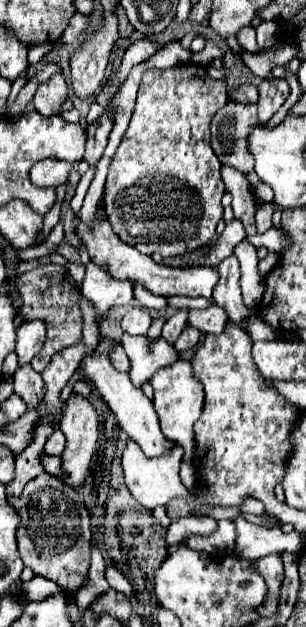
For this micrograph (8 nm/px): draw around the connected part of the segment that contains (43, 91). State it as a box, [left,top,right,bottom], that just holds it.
[34,74,68,116]

